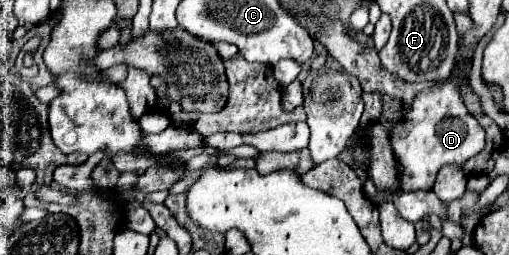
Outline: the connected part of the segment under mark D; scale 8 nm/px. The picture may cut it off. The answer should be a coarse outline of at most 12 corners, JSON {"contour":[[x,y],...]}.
{"contour":[[450,79],[416,95],[396,125],[402,189],[432,189],[442,165],[486,133]]}

